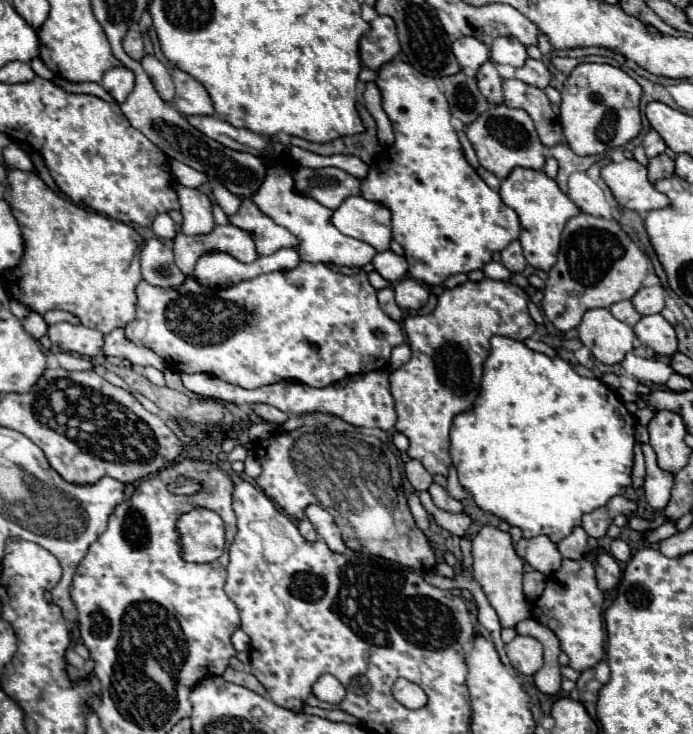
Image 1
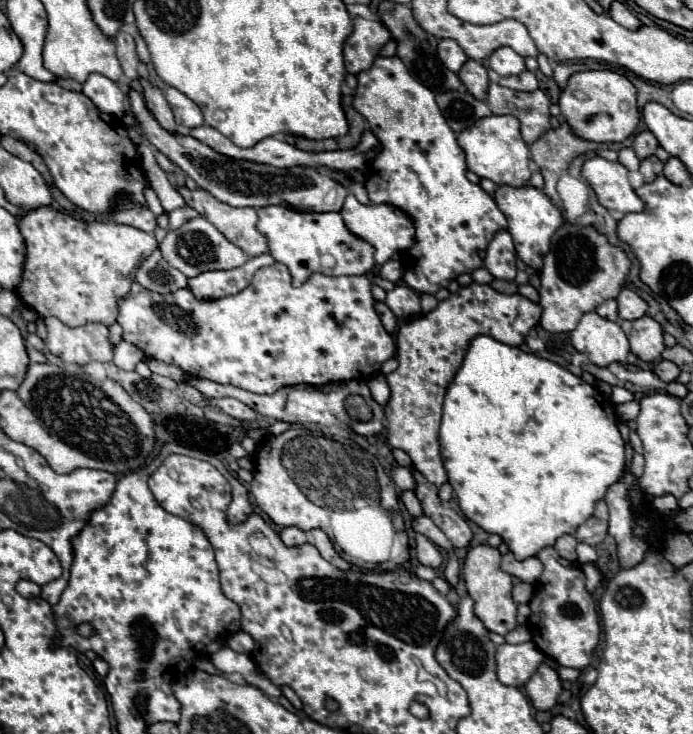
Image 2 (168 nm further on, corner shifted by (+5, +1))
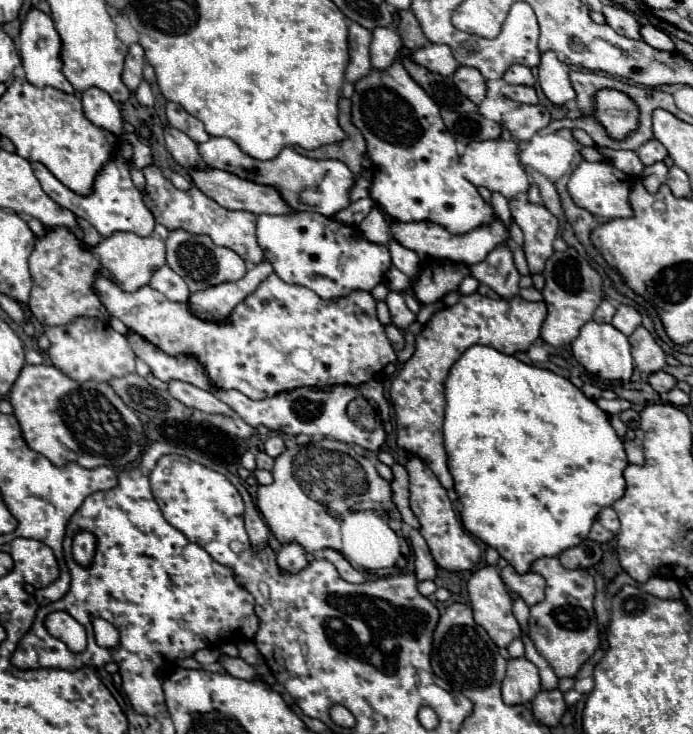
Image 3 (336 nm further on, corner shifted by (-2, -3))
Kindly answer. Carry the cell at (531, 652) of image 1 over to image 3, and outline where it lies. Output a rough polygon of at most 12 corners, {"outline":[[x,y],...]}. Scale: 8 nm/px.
{"outline":[[509,658],[505,704],[527,704],[541,690],[527,658]]}

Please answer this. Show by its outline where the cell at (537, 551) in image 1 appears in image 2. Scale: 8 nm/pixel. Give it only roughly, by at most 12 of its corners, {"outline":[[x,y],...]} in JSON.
{"outline":[[512,552],[502,556],[500,568],[510,576],[536,584],[542,574],[538,558],[516,560]]}

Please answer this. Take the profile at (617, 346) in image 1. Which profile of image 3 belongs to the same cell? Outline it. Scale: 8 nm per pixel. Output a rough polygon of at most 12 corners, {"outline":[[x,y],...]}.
{"outline":[[587,322],[571,346],[605,380],[629,380],[631,344],[613,324]]}

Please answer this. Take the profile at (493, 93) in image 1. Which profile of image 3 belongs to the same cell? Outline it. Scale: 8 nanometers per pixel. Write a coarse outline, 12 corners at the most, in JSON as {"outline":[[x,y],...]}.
{"outline":[[459,66],[453,82],[475,104],[487,96],[477,68]]}

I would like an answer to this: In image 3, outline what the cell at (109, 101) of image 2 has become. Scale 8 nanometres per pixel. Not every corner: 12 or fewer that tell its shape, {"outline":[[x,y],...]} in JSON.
{"outline":[[101,88],[83,92],[85,116],[123,134],[119,104]]}

